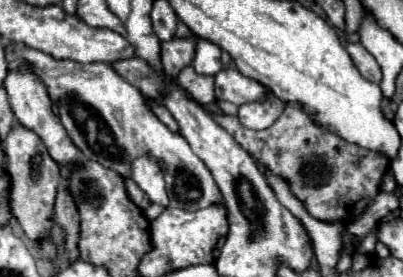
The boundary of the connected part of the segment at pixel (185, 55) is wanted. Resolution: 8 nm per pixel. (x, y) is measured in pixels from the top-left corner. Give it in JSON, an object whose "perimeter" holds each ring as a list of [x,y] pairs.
{"perimeter":[[[172,38],[170,42],[162,42],[162,52],[160,52],[160,60],[162,60],[162,68],[166,74],[170,74],[172,78],[178,76],[178,72],[186,66],[192,64],[194,60],[194,38]]]}

